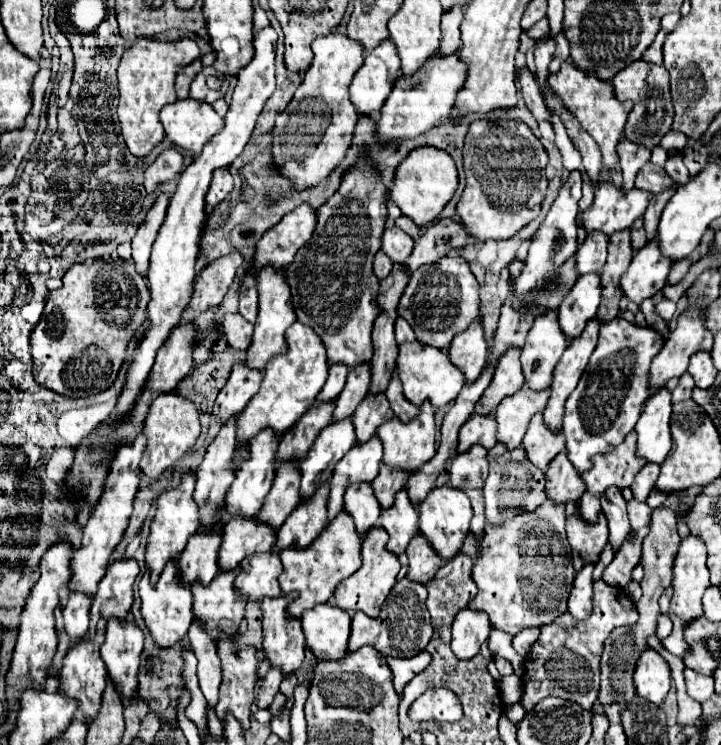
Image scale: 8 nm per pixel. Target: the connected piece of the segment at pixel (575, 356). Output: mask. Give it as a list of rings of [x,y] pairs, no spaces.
[[[593,319],[587,323],[587,329],[581,333],[581,337],[569,343],[563,357],[555,365],[551,381],[551,397],[543,413],[543,421],[553,433],[561,431],[565,401],[579,383],[579,377],[583,375],[583,369],[587,367],[589,357],[595,351],[597,337],[599,337],[599,323]]]

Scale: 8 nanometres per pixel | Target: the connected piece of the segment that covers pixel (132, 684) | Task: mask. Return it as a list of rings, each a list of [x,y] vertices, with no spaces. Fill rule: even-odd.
[[[111,619],[107,623],[107,637],[101,645],[101,657],[105,661],[109,679],[115,683],[125,699],[133,699],[139,687],[139,663],[143,651],[143,633],[135,621]]]

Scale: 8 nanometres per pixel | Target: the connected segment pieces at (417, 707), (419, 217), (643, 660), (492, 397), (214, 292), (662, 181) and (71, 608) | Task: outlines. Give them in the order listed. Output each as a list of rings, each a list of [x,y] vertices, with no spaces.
[[[431,689],[423,693],[410,707],[409,716],[414,721],[435,720],[455,722],[463,715],[459,699],[447,689]]]
[[[419,147],[407,155],[407,159],[397,167],[395,183],[391,189],[391,201],[401,209],[403,215],[415,221],[419,227],[431,225],[451,201],[459,185],[459,173],[455,161],[449,153],[433,147]]]
[[[645,649],[637,659],[633,681],[639,697],[655,705],[661,705],[671,687],[669,663],[657,651]]]
[[[509,349],[497,369],[495,375],[491,379],[491,385],[487,387],[487,391],[483,393],[483,397],[479,399],[475,406],[475,412],[479,415],[489,415],[497,409],[499,401],[503,401],[505,397],[515,395],[521,387],[523,387],[523,373],[521,373],[521,365],[519,365],[519,349]]]
[[[231,253],[209,263],[199,273],[199,281],[195,281],[193,285],[193,297],[187,309],[183,311],[183,319],[193,321],[199,313],[221,305],[223,297],[227,295],[229,287],[235,281],[235,273],[241,263],[243,257],[239,253]]]
[[[651,171],[651,173],[639,173],[637,181],[635,181],[635,187],[645,189],[645,191],[657,195],[657,193],[661,193],[665,189],[671,189],[673,181],[671,181],[671,177],[667,177],[665,171],[661,175],[657,175],[657,173]]]
[[[69,593],[69,601],[67,607],[63,609],[63,617],[65,617],[65,633],[69,635],[71,645],[83,641],[87,635],[89,607],[91,607],[91,599],[87,595]]]

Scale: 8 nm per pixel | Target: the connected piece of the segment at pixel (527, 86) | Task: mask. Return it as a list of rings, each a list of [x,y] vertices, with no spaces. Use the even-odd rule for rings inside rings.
[[[523,65],[519,69],[519,85],[521,85],[521,93],[523,93],[523,99],[527,103],[527,107],[531,109],[531,113],[535,115],[537,121],[541,119],[549,119],[549,111],[541,99],[541,93],[539,93],[539,87],[531,75],[531,71],[527,69],[527,65]]]

